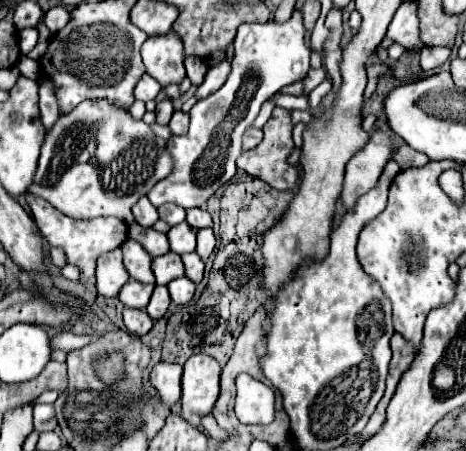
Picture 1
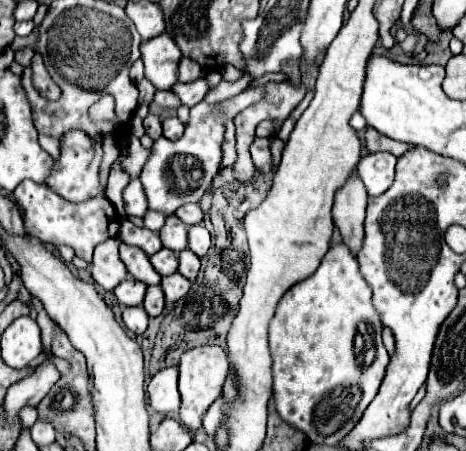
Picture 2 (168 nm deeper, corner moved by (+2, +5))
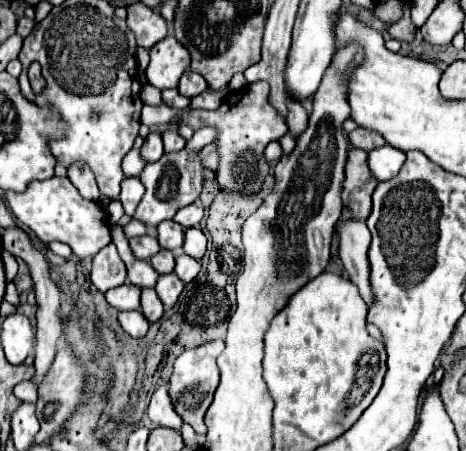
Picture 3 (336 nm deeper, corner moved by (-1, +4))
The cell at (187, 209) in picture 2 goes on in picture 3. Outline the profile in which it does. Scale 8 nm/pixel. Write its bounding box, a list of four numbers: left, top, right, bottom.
[173,203,203,229]

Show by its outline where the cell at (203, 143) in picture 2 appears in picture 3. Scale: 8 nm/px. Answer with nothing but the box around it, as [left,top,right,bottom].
[133,151,203,227]

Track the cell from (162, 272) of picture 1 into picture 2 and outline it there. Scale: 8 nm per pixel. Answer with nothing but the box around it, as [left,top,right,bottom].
[150,248,178,276]

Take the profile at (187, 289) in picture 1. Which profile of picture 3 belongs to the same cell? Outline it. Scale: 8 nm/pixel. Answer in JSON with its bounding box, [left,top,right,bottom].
[155,273,183,309]

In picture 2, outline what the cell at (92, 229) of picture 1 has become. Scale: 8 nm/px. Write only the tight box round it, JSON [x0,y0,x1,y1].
[14,180,120,262]

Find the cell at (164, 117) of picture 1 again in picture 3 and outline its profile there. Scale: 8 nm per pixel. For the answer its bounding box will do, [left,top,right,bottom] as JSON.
[141,133,163,163]

